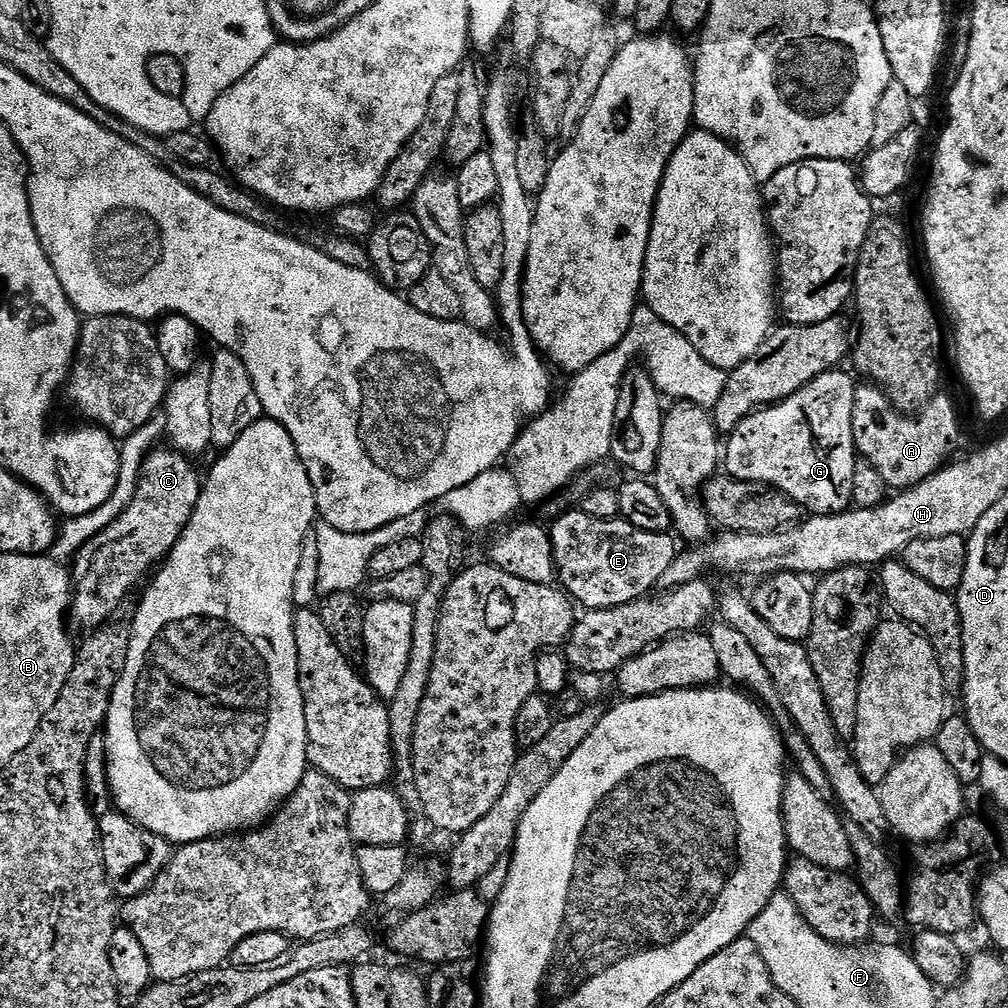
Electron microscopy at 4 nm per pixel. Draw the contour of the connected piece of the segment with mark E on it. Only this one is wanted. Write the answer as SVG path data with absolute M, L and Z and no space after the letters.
M583 510L568 512L565 516L558 517L550 524L550 531L552 562L556 566L556 576L561 580L559 583L577 605L585 604L583 607L588 610L622 606L649 595L659 585L662 574L670 570L670 562L674 555L673 537L669 533L638 530L623 518L615 520L590 518Z

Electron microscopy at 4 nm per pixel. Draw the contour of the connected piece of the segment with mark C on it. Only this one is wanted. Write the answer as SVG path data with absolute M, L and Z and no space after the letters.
M171 446L153 448L139 465L136 493L130 506L82 546L70 568L74 585L70 616L84 630L95 630L109 623L124 599L149 579L153 569L167 561L194 514L194 506L198 506L202 476L192 464L195 463L189 457Z

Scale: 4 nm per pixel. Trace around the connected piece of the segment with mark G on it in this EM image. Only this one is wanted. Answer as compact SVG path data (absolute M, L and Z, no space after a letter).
M842 371L822 373L793 396L750 413L733 432L727 433L726 447L722 452L723 471L736 480L769 484L771 488L784 492L801 509L818 516L845 511L853 503L854 474L858 461L852 429L854 394L858 384Z

